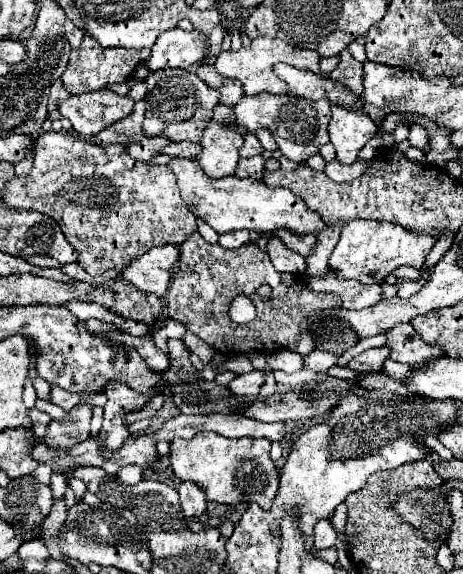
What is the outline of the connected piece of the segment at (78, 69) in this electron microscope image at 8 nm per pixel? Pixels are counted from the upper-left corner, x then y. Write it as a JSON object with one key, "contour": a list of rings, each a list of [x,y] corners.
{"contour":[[[85,34],[81,46],[71,50],[71,58],[69,58],[67,70],[63,72],[61,80],[63,80],[63,86],[71,94],[95,92],[95,90],[101,90],[107,84],[125,82],[135,72],[135,68],[145,60],[145,56],[149,56],[149,48],[145,48],[145,50],[135,50],[135,48],[103,48],[103,46],[99,46],[99,42],[91,34]]]}

